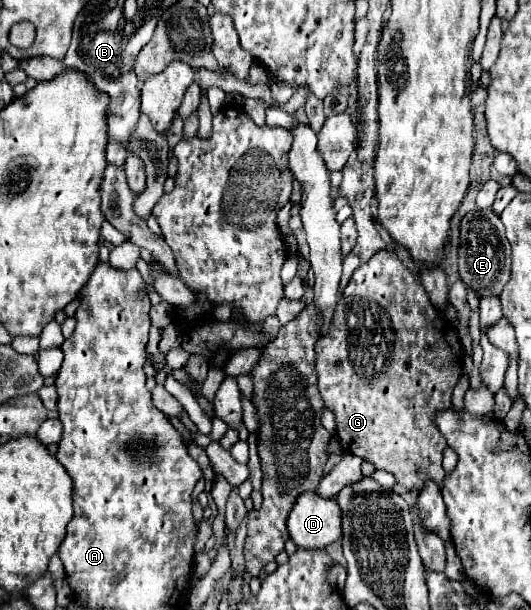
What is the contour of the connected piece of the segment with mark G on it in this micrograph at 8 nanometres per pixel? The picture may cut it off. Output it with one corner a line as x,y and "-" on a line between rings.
378,250
368,262
364,262
350,278
348,286
344,288
344,292
338,296
338,304
336,304
336,310
334,310
334,326
330,326
330,334
326,334
326,340
318,340
316,344
316,372
318,372
318,388
320,388
320,394
324,398
324,404
326,408
330,408
336,416
336,434
340,438
340,444
346,452
350,454
356,454
360,456
362,460
368,460
372,462
376,468
382,468
382,470
388,470
390,474
396,476
398,484
402,484
406,490
422,490
426,486
428,480
436,482
442,490
444,486
444,478
446,478
446,472
442,468
442,454
446,450
446,438
438,432
438,428
434,426
432,422
432,414
438,410
438,408
450,408
452,406
452,392
462,376
462,364
464,364
464,350
462,350
462,344
460,344
460,338
458,338
458,332
454,330
452,324
448,326
440,326
438,320
440,320
440,312
434,310
434,306
430,304
430,298
428,294
424,292
424,288
420,286
420,280
418,276
414,276
404,264
402,260
396,256
394,250

